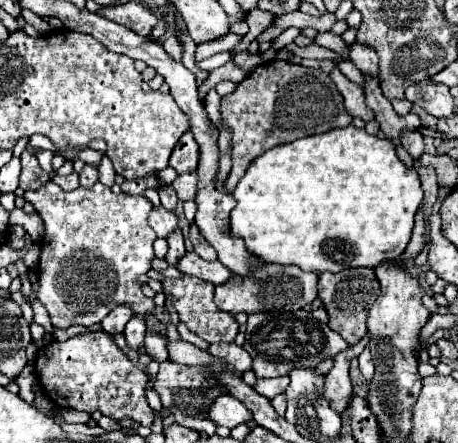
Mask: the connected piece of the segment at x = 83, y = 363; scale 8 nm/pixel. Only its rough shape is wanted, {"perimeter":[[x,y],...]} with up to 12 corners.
{"perimeter":[[104,331],[38,349],[60,409],[150,427],[148,375]]}

